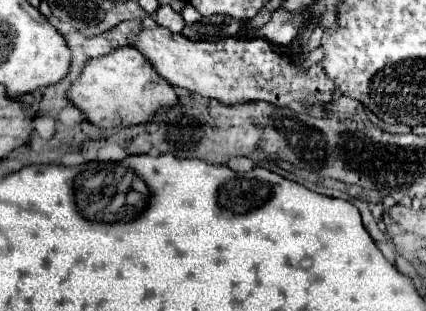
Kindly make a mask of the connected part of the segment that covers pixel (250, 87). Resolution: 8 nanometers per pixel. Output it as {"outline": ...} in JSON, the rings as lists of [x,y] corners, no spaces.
{"outline":[[[166,27],[140,29],[130,35],[130,45],[138,49],[154,71],[174,87],[188,89],[202,97],[218,99],[224,105],[246,101],[268,101],[280,107],[290,107],[298,113],[324,115],[326,105],[332,103],[334,83],[326,77],[320,63],[310,71],[300,71],[286,55],[278,53],[268,41],[234,37],[226,41],[190,41],[182,35],[170,33]]]}

